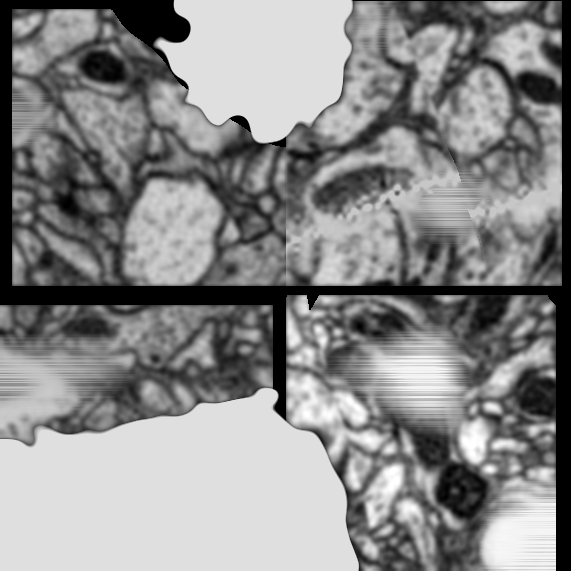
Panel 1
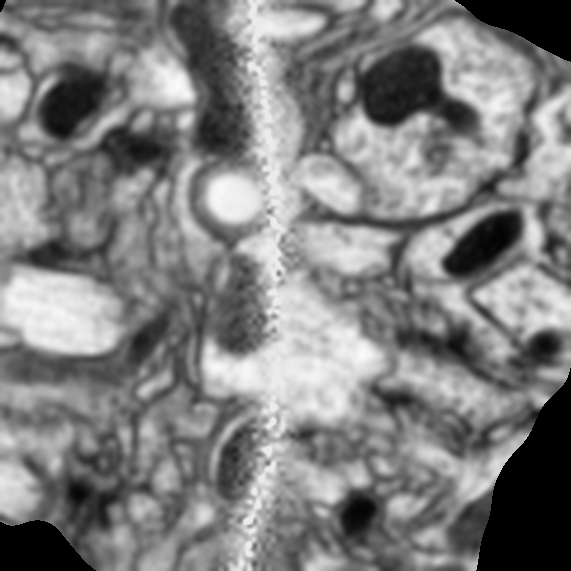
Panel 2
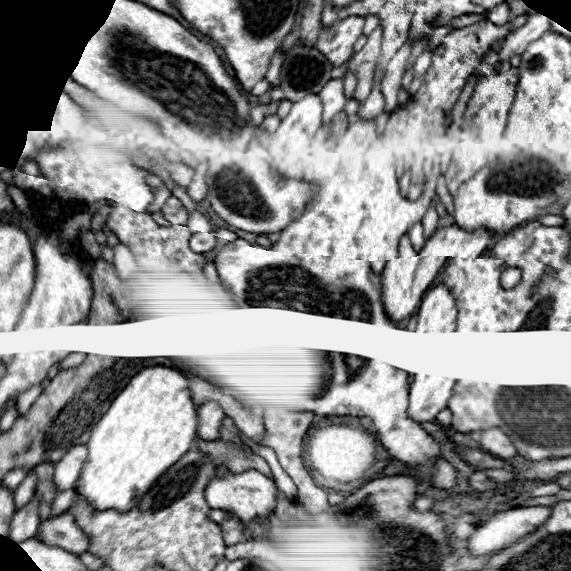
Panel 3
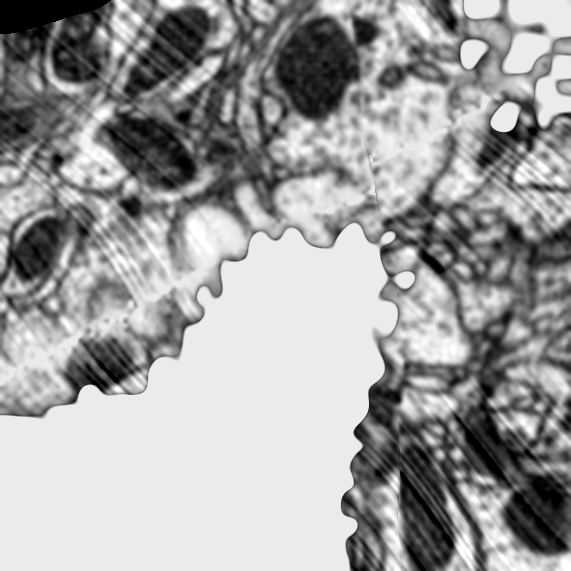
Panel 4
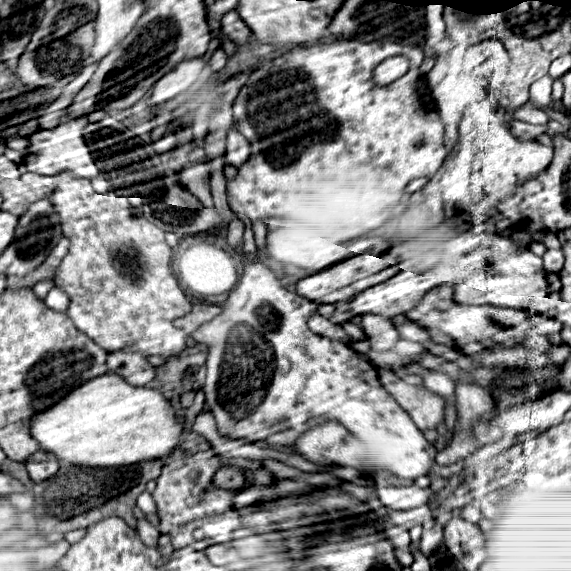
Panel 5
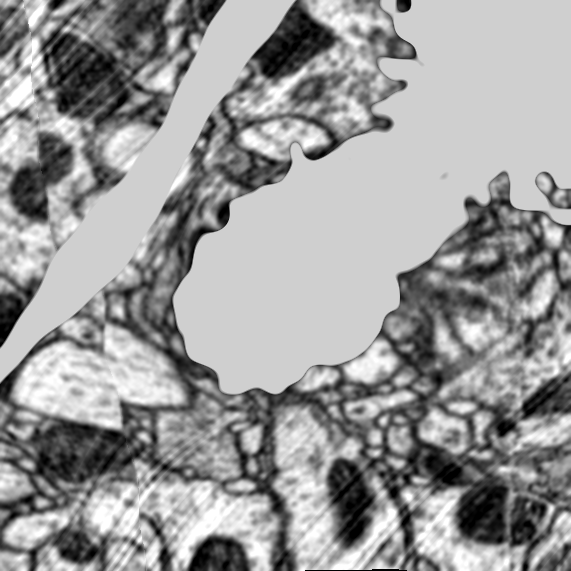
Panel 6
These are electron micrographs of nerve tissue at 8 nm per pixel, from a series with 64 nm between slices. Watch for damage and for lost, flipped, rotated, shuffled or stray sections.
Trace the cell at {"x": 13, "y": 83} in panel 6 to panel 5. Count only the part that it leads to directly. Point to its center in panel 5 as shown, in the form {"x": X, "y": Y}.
{"x": 63, "y": 150}

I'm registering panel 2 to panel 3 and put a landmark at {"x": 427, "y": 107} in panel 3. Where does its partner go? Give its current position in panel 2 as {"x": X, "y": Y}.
{"x": 429, "y": 380}

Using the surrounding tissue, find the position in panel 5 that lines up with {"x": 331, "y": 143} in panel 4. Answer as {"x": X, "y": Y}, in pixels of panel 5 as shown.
{"x": 282, "y": 197}

